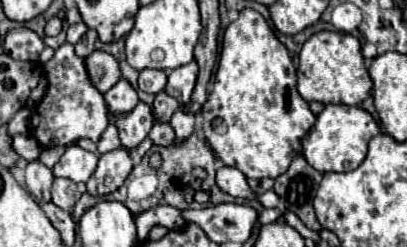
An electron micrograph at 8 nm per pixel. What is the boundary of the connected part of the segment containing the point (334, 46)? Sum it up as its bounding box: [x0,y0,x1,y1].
[298,31,372,105]

